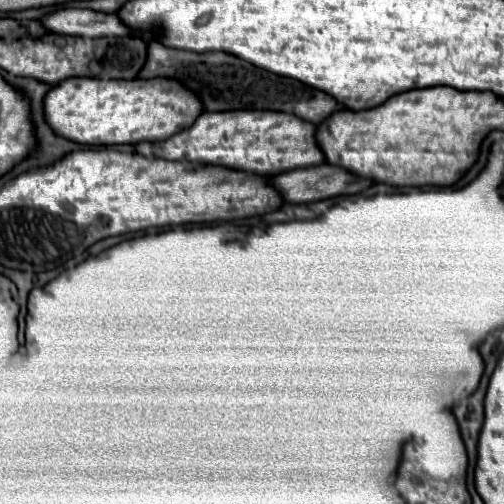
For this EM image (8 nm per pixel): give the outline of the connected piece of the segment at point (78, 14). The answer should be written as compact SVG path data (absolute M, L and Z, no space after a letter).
M58 9L44 15L42 25L60 35L80 37L108 37L108 35L130 35L130 31L118 21L114 13L98 13L90 9Z

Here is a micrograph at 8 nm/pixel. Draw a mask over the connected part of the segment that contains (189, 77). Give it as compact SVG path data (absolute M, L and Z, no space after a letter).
M160 43L148 45L148 57L144 67L138 73L140 79L176 79L186 89L196 93L200 99L204 111L232 111L232 109L270 109L270 111L282 111L292 113L304 121L320 123L330 113L344 109L336 99L330 95L308 87L296 79L280 77L274 73L268 73L264 69L258 69L250 65L248 61L228 55L228 53L192 53L192 51L180 51L162 47Z

